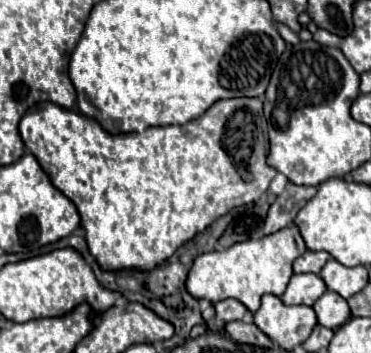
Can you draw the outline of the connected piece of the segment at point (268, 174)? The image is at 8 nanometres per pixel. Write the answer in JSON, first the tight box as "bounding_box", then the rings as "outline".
{"bounding_box":[19,99,277,271],"outline":[[[223,99],[213,103],[205,115],[199,119],[193,119],[187,125],[169,125],[169,127],[149,127],[147,131],[141,133],[127,133],[127,135],[109,135],[107,131],[101,129],[101,125],[89,117],[83,117],[81,113],[75,111],[65,111],[55,103],[37,103],[31,111],[27,111],[19,123],[19,131],[23,137],[23,143],[31,155],[39,161],[51,183],[67,197],[73,201],[73,205],[79,211],[81,225],[85,229],[85,241],[89,247],[89,253],[95,257],[97,265],[103,271],[119,271],[119,269],[135,269],[135,271],[153,271],[157,265],[161,265],[165,259],[169,259],[183,243],[191,241],[195,235],[203,233],[207,227],[211,227],[219,217],[227,215],[233,207],[241,207],[247,203],[255,203],[269,187],[277,171],[267,165],[267,147],[269,147],[269,137],[267,137],[267,123],[263,117],[263,101],[261,99]]]}

